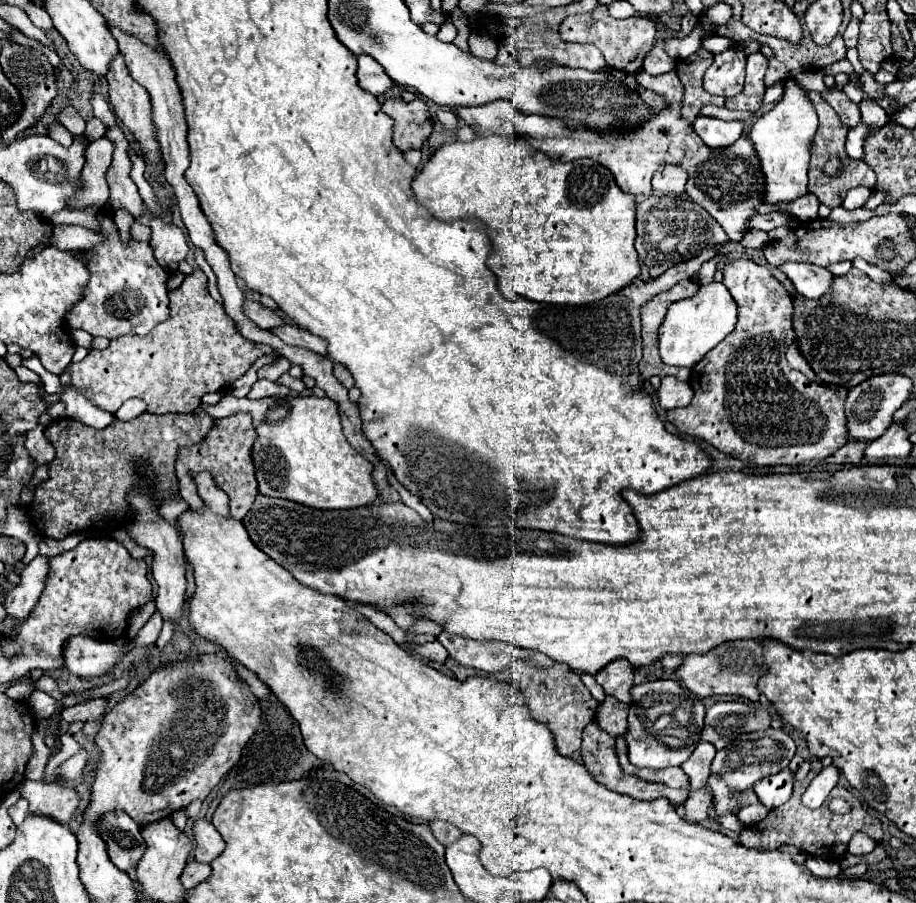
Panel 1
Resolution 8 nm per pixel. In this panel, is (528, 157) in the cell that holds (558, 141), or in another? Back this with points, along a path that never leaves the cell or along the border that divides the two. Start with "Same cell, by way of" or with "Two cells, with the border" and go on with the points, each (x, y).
Two cells, with the border (496, 135), (524, 139), (530, 146), (537, 148), (540, 152), (545, 152), (550, 158), (556, 160), (564, 162), (573, 162), (579, 159), (593, 160)

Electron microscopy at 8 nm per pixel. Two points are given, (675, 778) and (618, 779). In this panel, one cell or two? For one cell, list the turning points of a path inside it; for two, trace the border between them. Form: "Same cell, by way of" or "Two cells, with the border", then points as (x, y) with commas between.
Two cells, with the border (636, 775), (650, 782), (662, 783), (665, 784), (667, 787), (673, 789), (686, 789), (688, 792)

